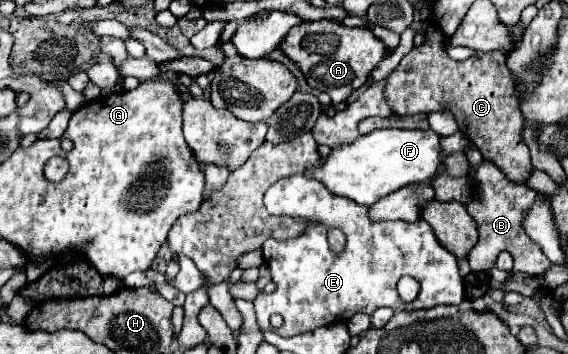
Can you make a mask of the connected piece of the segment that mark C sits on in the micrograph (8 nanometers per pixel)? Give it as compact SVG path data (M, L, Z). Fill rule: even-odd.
M430 24L426 28L424 44L414 46L384 80L388 106L398 116L450 110L456 116L458 128L478 146L486 160L494 162L512 182L526 182L532 162L530 150L526 150L526 144L522 142L522 126L526 120L520 110L520 92L506 66L510 50L478 52L464 62L456 62L444 52L442 40L442 30L436 24Z

